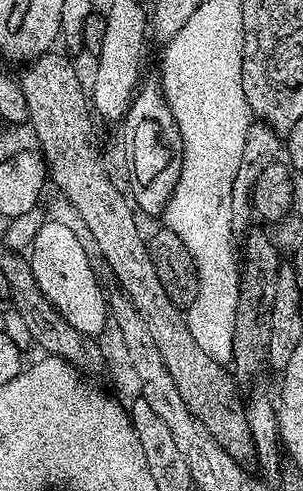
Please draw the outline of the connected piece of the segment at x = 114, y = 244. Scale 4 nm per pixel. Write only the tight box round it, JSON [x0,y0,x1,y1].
[19,52,255,463]

